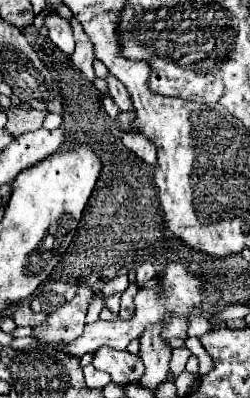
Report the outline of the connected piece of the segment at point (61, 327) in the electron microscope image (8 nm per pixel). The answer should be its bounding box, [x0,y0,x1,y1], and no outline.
[34,283,94,343]

